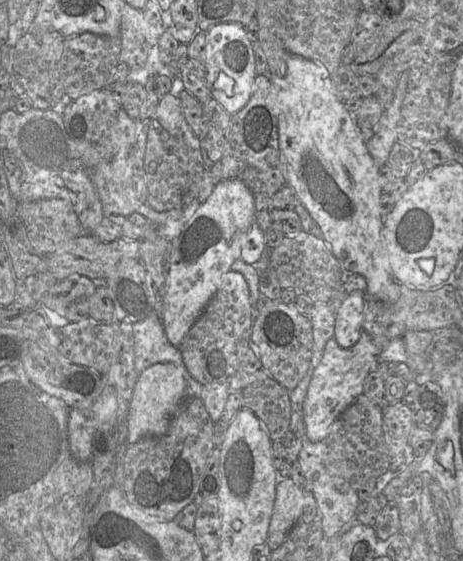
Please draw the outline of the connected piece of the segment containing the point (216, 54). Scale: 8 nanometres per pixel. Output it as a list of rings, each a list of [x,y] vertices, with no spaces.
[[[220,23],[205,34],[205,70],[212,99],[229,114],[240,111],[250,100],[256,78],[256,64],[252,42],[245,27],[237,23]]]

